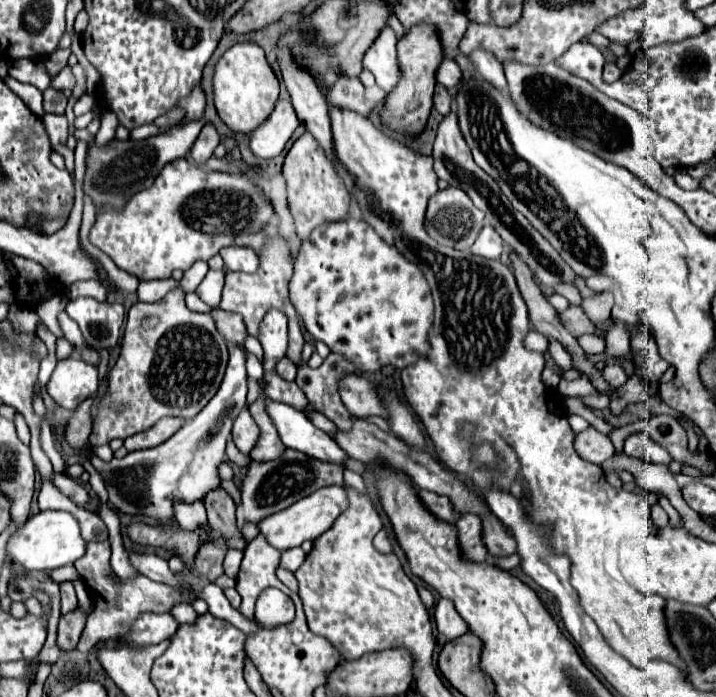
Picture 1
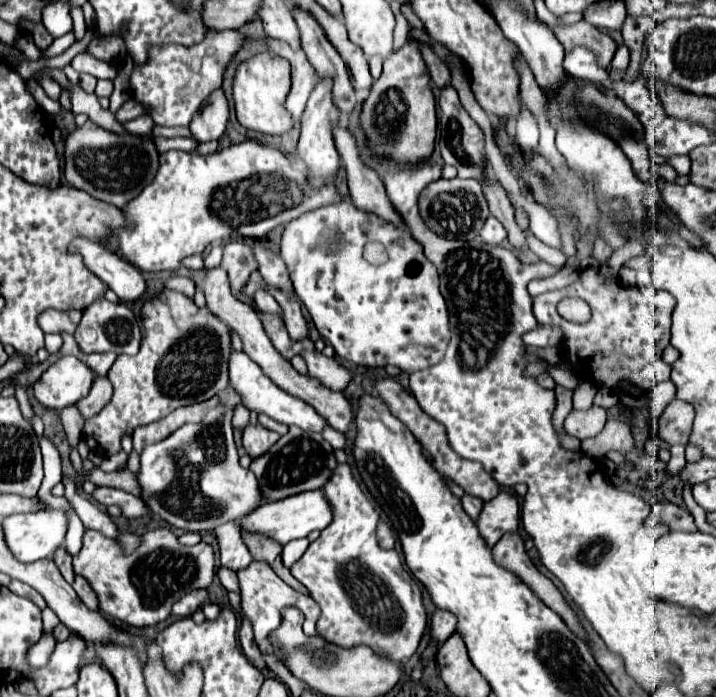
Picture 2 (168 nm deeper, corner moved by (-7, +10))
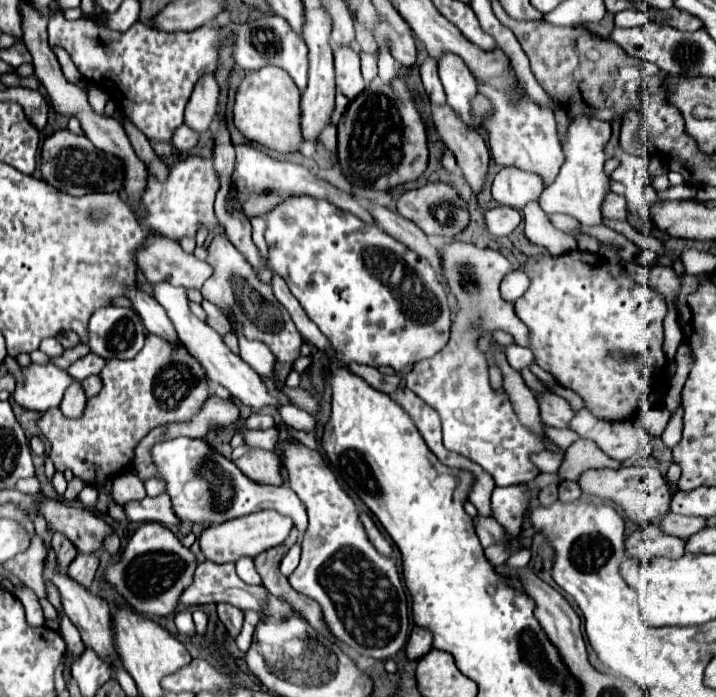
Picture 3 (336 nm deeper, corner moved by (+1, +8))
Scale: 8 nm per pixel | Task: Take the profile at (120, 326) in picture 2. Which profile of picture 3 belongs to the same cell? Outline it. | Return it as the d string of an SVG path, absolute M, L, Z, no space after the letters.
M104 306L94 310L88 322L90 352L108 358L132 360L144 346L144 326L132 308Z

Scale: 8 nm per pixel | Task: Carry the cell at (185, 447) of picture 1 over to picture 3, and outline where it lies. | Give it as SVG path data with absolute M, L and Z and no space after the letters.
M172 438L154 444L150 454L160 480L166 484L164 494L170 498L174 514L180 522L194 526L216 526L232 518L272 508L284 516L290 516L300 534L304 534L308 528L306 508L302 502L298 502L298 496L290 490L290 486L268 486L246 478L246 474L242 474L232 460L216 452L206 438Z

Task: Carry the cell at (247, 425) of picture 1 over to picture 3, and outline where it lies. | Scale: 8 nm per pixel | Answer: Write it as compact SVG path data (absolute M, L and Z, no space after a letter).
M250 448L240 460L234 462L248 478L266 484L284 484L282 476L278 474L278 456L274 452L262 448Z

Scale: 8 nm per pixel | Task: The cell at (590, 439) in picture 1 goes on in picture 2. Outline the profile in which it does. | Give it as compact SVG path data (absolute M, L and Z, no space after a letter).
M590 406L588 410L572 408L572 412L564 420L566 432L570 436L576 436L578 440L598 436L604 424L606 424L606 410L602 406Z

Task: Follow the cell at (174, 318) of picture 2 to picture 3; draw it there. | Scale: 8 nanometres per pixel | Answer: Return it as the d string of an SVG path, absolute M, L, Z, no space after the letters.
M148 334L146 336L146 344L140 350L138 358L134 360L126 360L126 362L118 362L118 358L112 358L106 362L104 370L102 370L102 382L104 388L98 396L90 398L84 410L82 418L64 418L62 412L58 408L44 412L44 416L38 420L38 428L42 432L42 436L50 442L48 444L48 454L56 466L56 470L64 472L66 468L70 468L76 476L80 476L84 482L94 484L100 478L114 478L112 474L120 474L124 468L130 466L130 454L134 450L134 446L158 424L166 424L166 422L174 422L174 420L186 420L192 418L202 402L208 398L210 394L210 382L208 382L208 374L202 368L202 364L188 352L188 348L180 342L180 346L172 346L166 338L156 336L156 334Z

